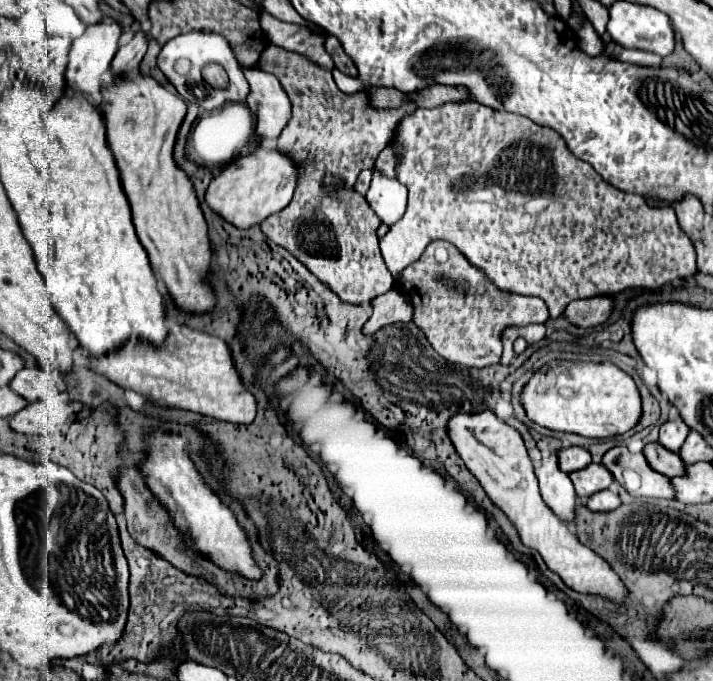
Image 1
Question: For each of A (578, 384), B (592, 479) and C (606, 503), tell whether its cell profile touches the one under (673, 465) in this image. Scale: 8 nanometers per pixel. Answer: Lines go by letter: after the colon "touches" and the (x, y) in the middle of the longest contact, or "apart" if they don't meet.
A: apart
B: apart
C: apart

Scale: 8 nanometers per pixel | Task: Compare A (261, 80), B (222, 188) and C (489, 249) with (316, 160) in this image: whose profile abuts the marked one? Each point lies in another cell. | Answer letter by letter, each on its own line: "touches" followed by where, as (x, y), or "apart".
A: touches (284, 93)
B: touches (294, 186)
C: touches (385, 263)

